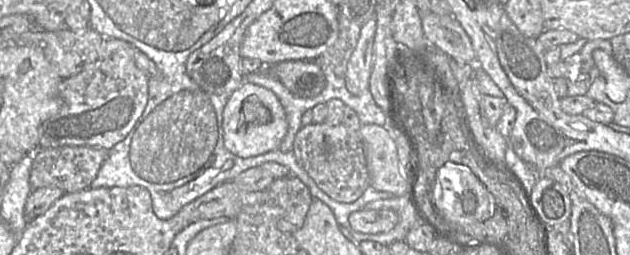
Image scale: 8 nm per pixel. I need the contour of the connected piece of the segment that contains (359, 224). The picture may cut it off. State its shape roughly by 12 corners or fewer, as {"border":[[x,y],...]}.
{"border":[[391,209],[350,214],[352,230],[365,234],[390,231],[398,222]]}

